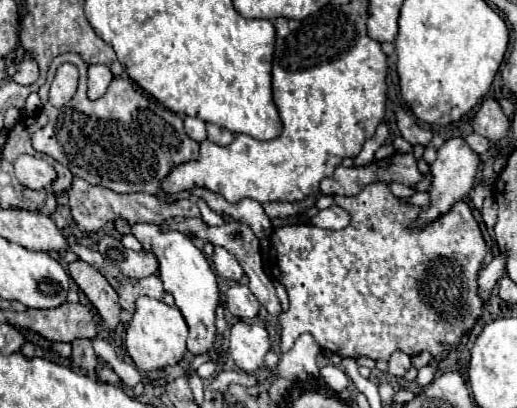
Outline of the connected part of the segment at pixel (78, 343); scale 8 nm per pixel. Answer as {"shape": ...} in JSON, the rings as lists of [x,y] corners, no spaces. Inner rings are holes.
{"shape":[[[79,338],[79,340],[73,340],[71,342],[73,346],[73,362],[83,368],[85,372],[93,374],[95,368],[97,368],[97,356],[93,352],[93,346],[91,346],[91,340],[85,340],[85,338]]]}

